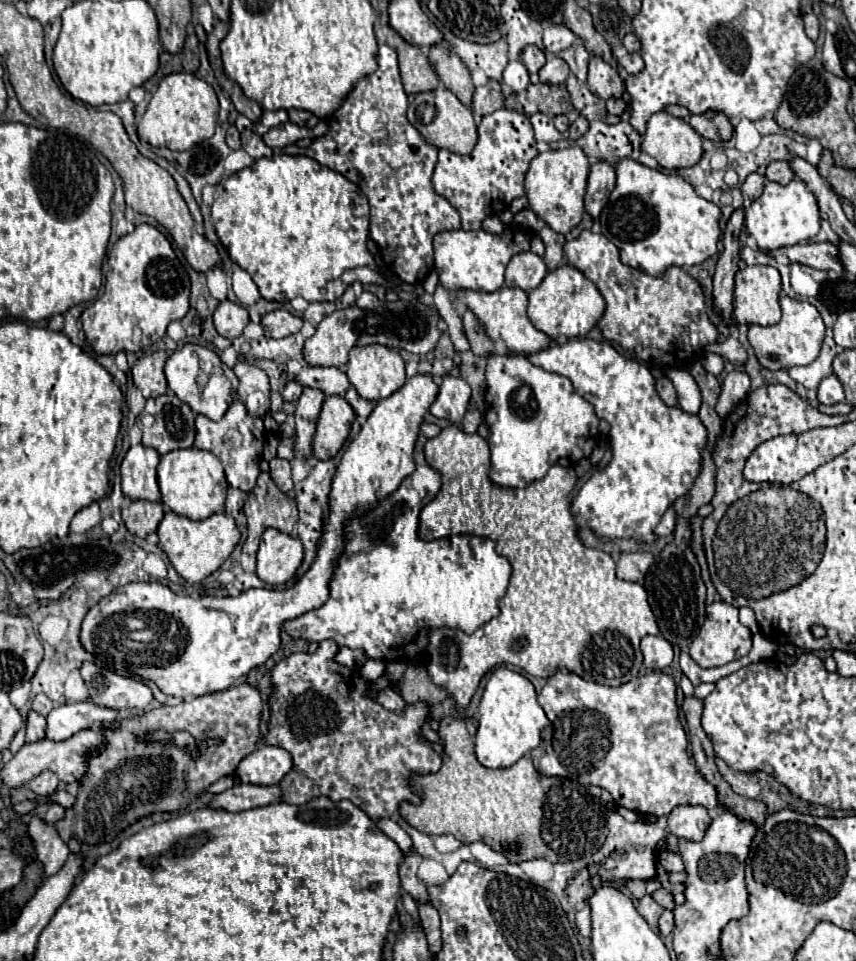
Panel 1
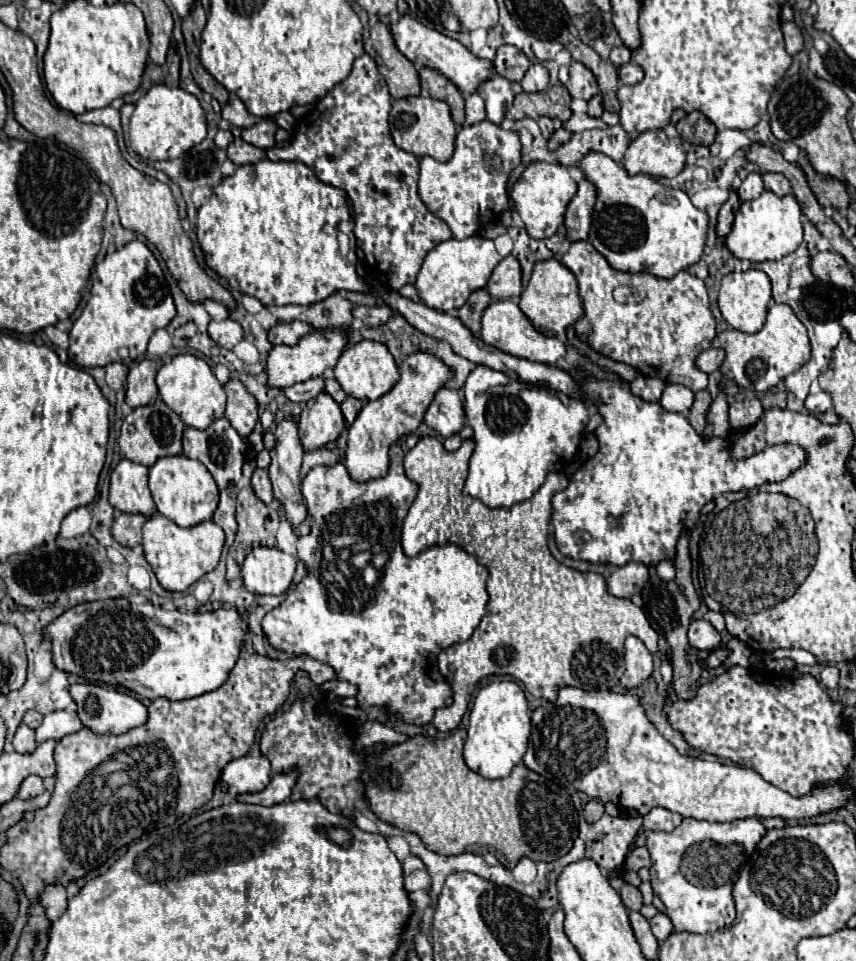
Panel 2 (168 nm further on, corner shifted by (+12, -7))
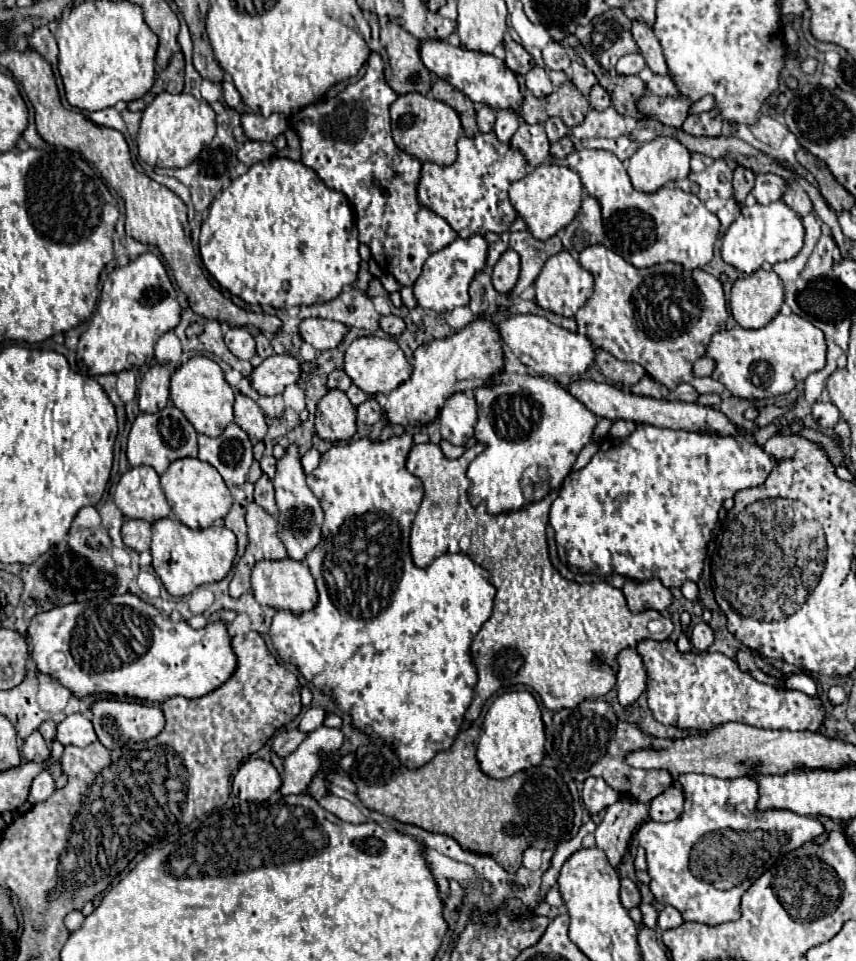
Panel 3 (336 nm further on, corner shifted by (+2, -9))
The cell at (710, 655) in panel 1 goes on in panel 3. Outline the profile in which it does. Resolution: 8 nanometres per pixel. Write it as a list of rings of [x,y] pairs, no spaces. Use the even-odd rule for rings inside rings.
[[[697,623],[695,627],[693,627],[693,631],[691,631],[691,639],[689,639],[689,643],[691,643],[691,647],[695,649],[695,651],[707,651],[709,649],[709,645],[713,643],[713,631],[711,631],[711,627],[707,625],[707,623]]]

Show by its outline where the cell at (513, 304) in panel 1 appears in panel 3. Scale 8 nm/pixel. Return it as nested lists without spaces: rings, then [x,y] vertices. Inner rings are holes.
[[[511,315],[499,325],[499,331],[503,341],[519,357],[519,361],[531,367],[537,375],[567,379],[571,375],[585,373],[595,363],[595,347],[589,337],[553,325],[551,321],[539,315]]]

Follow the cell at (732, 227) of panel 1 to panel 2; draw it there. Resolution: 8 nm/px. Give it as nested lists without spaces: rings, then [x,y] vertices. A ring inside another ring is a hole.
[[[731,193],[727,203],[721,207],[719,217],[717,217],[717,237],[719,239],[725,239],[729,235],[729,231],[733,227],[733,215],[739,209],[739,205],[741,205],[741,201],[739,201],[737,193]]]

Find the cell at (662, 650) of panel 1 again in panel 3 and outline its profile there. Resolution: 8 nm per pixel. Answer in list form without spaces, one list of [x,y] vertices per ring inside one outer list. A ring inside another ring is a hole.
[[[623,649],[617,657],[617,699],[623,707],[637,701],[637,697],[645,691],[647,673],[643,671],[643,661],[635,649]]]

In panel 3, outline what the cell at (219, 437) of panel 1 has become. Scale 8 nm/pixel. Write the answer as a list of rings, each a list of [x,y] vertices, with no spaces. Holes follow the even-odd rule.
[[[231,423],[219,437],[199,435],[199,459],[211,463],[227,487],[243,485],[253,463],[253,445],[241,427]]]

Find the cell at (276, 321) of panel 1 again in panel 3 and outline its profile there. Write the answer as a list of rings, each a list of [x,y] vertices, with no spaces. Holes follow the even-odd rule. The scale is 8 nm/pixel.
[[[315,317],[315,319],[303,319],[299,331],[303,341],[313,345],[315,349],[335,349],[347,335],[349,327],[337,321]]]

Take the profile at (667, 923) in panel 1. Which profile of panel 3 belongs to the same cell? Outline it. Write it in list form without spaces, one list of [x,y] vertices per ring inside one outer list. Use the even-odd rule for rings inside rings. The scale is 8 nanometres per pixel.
[[[667,905],[667,907],[659,913],[659,917],[657,917],[657,927],[659,927],[659,931],[671,929],[671,927],[679,927],[681,923],[683,923],[681,913],[679,913],[675,907],[671,907],[671,905]]]

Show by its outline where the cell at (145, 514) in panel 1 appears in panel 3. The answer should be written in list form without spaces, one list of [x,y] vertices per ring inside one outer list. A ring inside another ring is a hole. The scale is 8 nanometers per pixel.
[[[127,519],[123,523],[121,537],[123,537],[123,543],[129,549],[133,549],[137,553],[149,551],[149,545],[151,545],[151,525],[147,521],[141,521],[141,519]]]

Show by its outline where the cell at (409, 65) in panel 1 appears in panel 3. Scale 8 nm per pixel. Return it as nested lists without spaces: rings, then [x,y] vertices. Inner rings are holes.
[[[393,23],[381,28],[379,39],[379,53],[391,69],[391,74],[386,74],[389,87],[397,95],[413,91],[427,95],[431,89],[431,73],[419,57],[421,41]]]

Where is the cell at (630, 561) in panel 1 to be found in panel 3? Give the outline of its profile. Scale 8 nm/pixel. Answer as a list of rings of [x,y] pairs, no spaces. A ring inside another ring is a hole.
[[[659,579],[647,583],[627,581],[623,587],[623,595],[633,613],[641,613],[647,609],[655,609],[661,613],[673,603],[673,593],[663,583],[659,583]]]

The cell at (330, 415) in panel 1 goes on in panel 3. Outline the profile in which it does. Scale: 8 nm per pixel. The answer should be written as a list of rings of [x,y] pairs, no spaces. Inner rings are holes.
[[[329,389],[329,393],[317,403],[315,431],[321,439],[331,443],[349,441],[357,431],[355,419],[357,409],[351,405],[349,397],[339,389]]]

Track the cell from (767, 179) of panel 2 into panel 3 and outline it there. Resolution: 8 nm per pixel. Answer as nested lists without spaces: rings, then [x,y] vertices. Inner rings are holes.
[[[791,185],[791,187],[789,187],[789,191],[783,195],[783,201],[785,201],[795,213],[799,213],[801,217],[805,217],[805,215],[809,215],[809,213],[813,211],[813,205],[811,205],[811,201],[809,201],[809,195],[807,195],[801,187],[797,187],[797,185]]]

